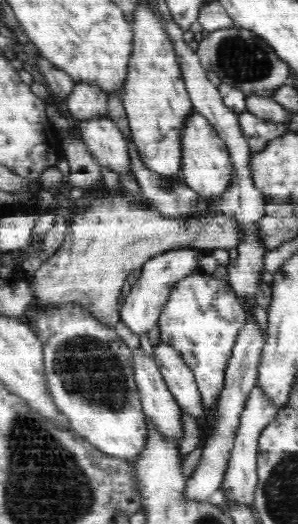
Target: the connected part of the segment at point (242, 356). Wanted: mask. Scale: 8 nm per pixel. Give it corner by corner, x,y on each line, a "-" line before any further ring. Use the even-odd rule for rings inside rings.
254,317
247,318
242,330
238,332
238,338
232,348
232,355
226,368
224,388
215,406
215,420
212,421
212,428
209,428
206,441
203,441
202,457
198,467
191,476
187,477
183,499
191,502
209,501
214,492
221,488
230,452
234,447
235,431
239,428
239,415
242,414
243,407
246,406
250,392
258,384
257,368
259,368
261,350
263,350
262,325
259,325

